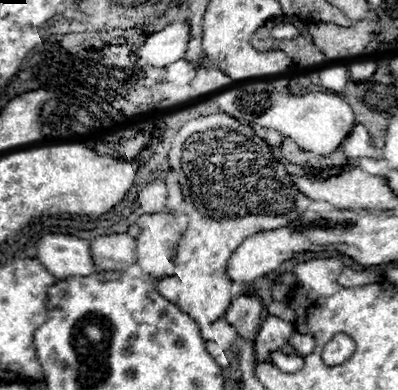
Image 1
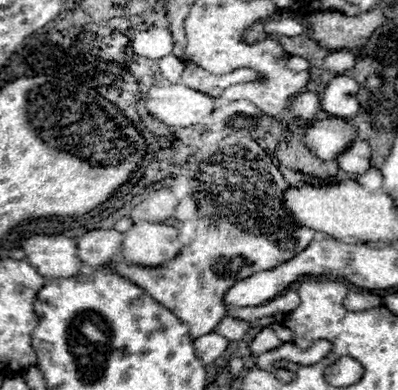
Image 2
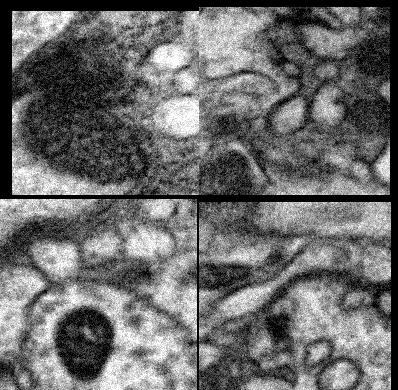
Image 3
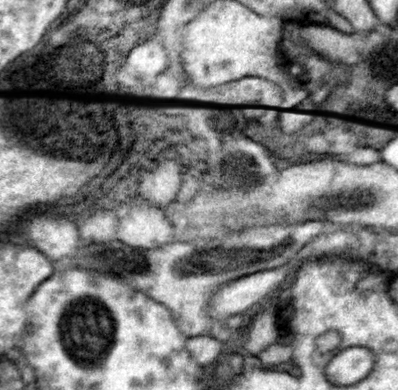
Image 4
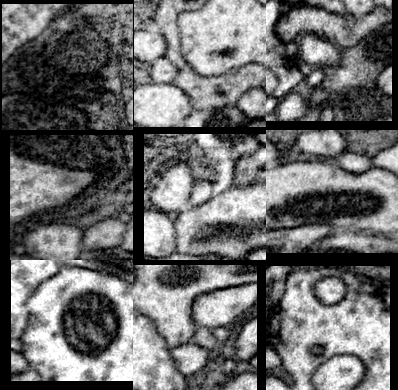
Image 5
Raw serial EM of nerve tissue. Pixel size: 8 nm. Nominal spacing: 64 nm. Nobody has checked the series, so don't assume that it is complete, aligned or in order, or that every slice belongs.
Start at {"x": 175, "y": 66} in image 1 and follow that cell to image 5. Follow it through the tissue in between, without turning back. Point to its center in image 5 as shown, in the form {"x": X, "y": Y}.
{"x": 162, "y": 70}

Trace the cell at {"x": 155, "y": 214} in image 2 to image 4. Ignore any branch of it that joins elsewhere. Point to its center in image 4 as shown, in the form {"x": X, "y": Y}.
{"x": 160, "y": 188}

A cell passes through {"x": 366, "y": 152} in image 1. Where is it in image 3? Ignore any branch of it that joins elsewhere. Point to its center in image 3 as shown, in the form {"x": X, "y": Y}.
{"x": 336, "y": 156}

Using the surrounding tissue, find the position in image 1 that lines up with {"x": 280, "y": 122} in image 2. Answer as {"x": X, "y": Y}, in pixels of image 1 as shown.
{"x": 277, "y": 103}

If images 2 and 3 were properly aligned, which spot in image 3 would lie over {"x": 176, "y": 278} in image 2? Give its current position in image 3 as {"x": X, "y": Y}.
{"x": 174, "y": 283}

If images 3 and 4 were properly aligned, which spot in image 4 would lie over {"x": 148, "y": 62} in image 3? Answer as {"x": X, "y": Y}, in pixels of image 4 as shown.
{"x": 129, "y": 63}

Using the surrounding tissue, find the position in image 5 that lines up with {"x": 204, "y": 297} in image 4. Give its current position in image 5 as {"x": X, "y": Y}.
{"x": 192, "y": 307}

